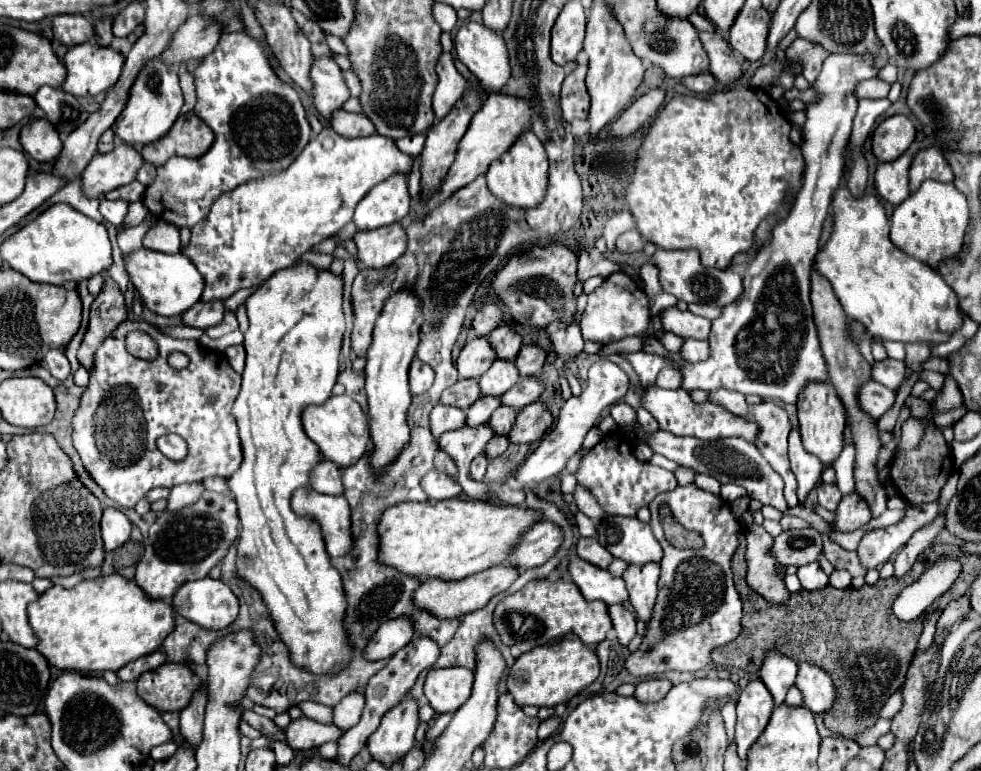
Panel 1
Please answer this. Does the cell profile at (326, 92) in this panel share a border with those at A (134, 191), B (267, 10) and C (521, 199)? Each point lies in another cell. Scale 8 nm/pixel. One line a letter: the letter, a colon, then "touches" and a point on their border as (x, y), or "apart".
A: apart
B: touches (310, 75)
C: apart

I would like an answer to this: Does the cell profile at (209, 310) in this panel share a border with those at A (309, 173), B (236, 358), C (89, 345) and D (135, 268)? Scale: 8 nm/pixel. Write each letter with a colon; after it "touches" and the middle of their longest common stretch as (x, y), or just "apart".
A: touches (211, 302)
B: apart
C: apart
D: touches (189, 307)

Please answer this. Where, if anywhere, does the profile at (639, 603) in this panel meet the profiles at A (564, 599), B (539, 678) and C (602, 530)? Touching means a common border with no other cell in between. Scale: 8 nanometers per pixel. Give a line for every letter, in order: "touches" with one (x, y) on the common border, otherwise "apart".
A: apart
B: apart
C: touches (644, 563)

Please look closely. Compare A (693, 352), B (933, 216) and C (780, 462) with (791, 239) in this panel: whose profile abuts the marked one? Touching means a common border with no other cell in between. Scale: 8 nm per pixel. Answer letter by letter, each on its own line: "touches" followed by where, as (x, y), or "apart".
A: touches (703, 359)
B: apart
C: touches (728, 389)

